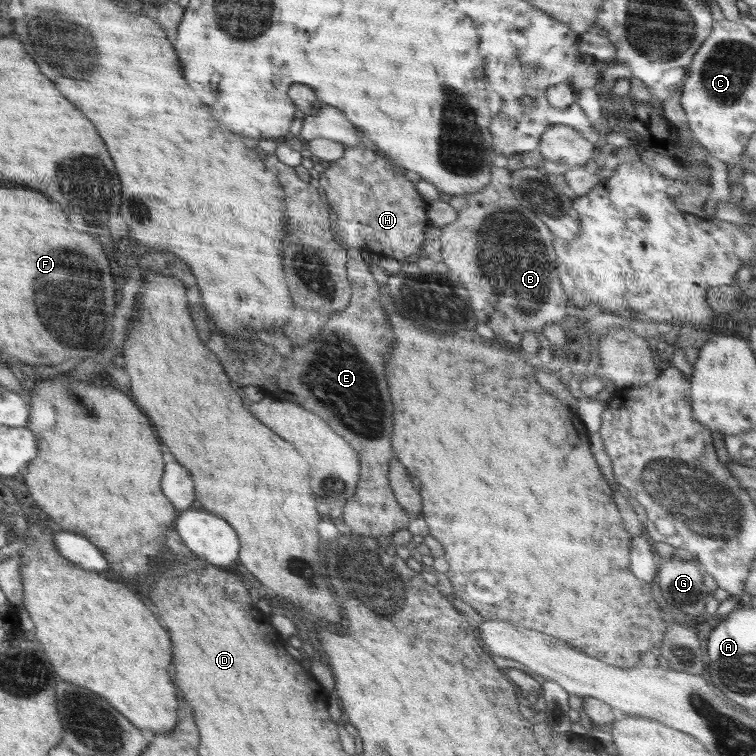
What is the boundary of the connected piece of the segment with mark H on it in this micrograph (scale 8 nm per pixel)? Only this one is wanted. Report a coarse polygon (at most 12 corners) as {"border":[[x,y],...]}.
{"border":[[346,147],[319,174],[346,248],[411,260],[430,226],[404,168]]}

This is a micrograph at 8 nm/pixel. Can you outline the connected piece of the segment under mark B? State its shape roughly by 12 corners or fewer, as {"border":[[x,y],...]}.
{"border":[[492,163],[441,252],[506,342],[562,320],[556,236]]}

